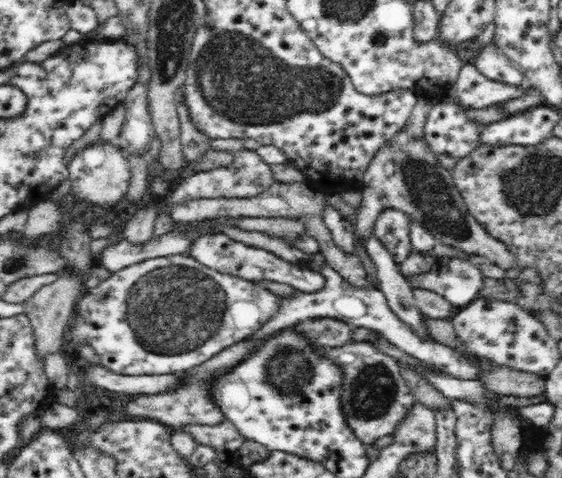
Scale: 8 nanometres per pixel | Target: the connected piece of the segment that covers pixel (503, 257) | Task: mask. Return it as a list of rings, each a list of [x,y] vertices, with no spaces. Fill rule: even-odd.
[[[419,97],[418,102],[414,106],[413,112],[406,121],[404,129],[396,133],[391,141],[391,145],[383,146],[375,153],[375,157],[368,163],[367,171],[363,174],[361,183],[362,204],[359,210],[355,211],[357,223],[355,231],[355,247],[359,245],[366,249],[366,241],[374,235],[373,231],[375,223],[379,219],[379,215],[383,210],[395,209],[409,215],[411,222],[421,225],[427,232],[436,235],[436,241],[439,241],[449,247],[458,249],[467,255],[480,255],[485,257],[492,264],[502,267],[504,270],[511,269],[515,266],[513,254],[507,249],[507,246],[494,237],[491,237],[485,228],[471,216],[460,191],[454,184],[452,172],[443,168],[434,153],[428,149],[428,143],[424,141],[424,126],[426,125],[429,113],[433,107],[440,103],[435,101],[435,97],[423,98]]]

